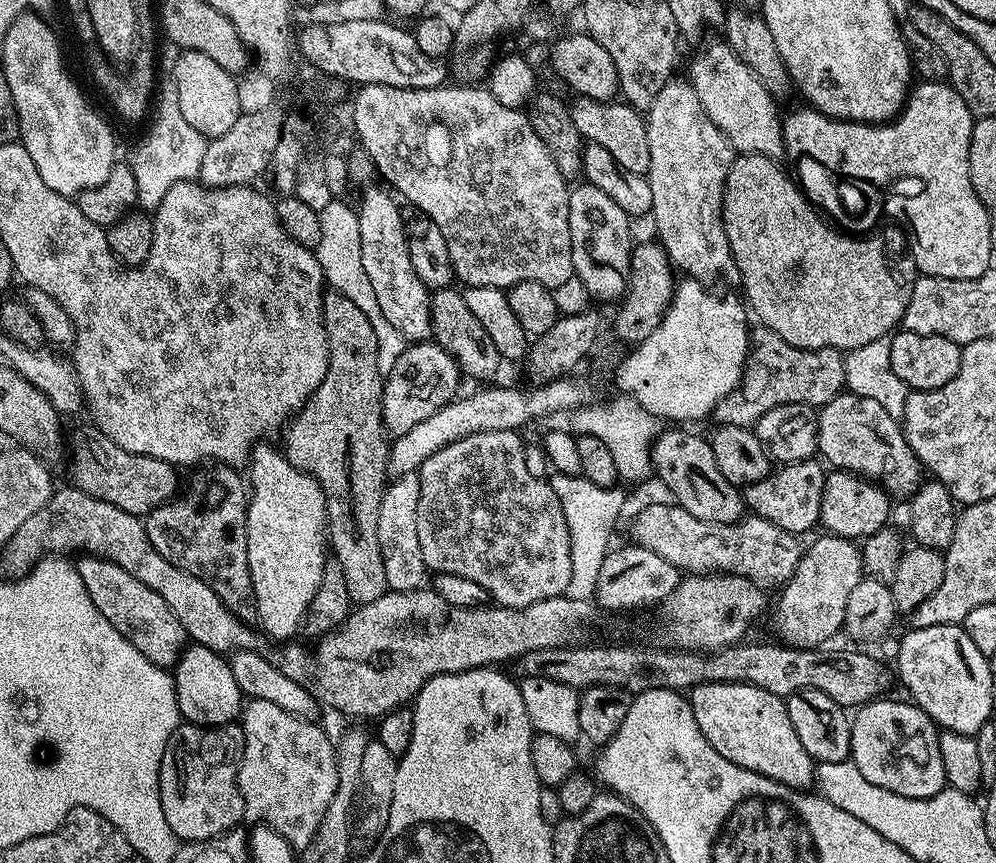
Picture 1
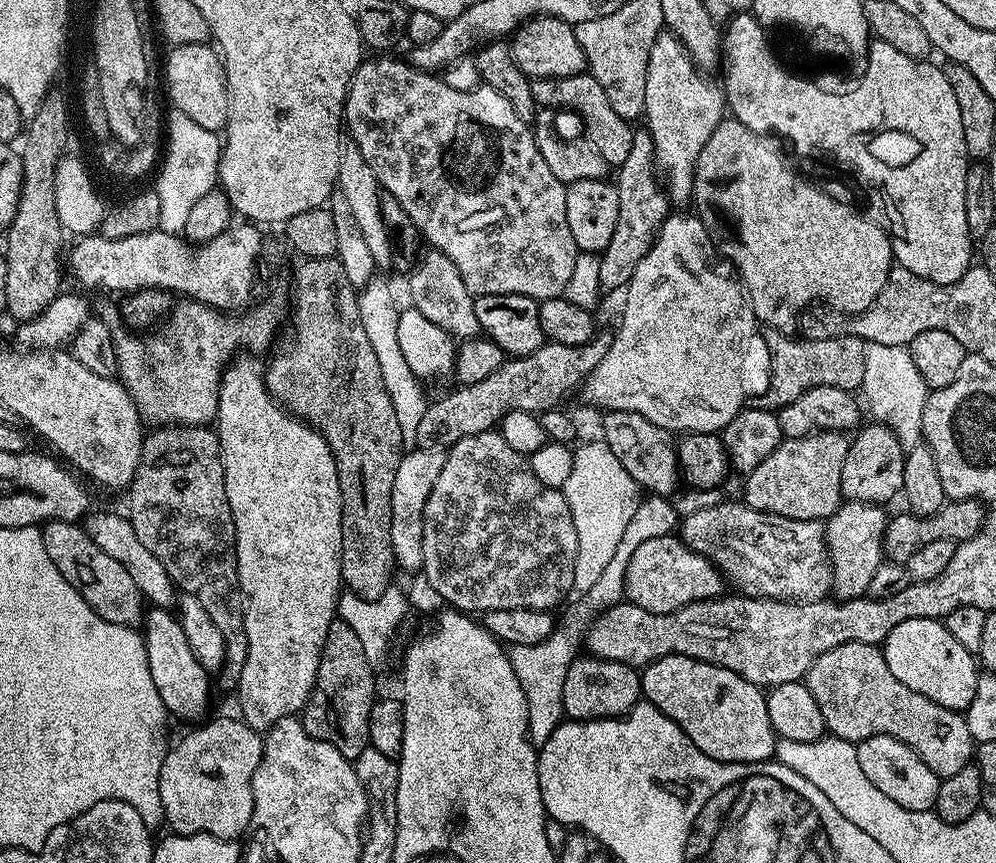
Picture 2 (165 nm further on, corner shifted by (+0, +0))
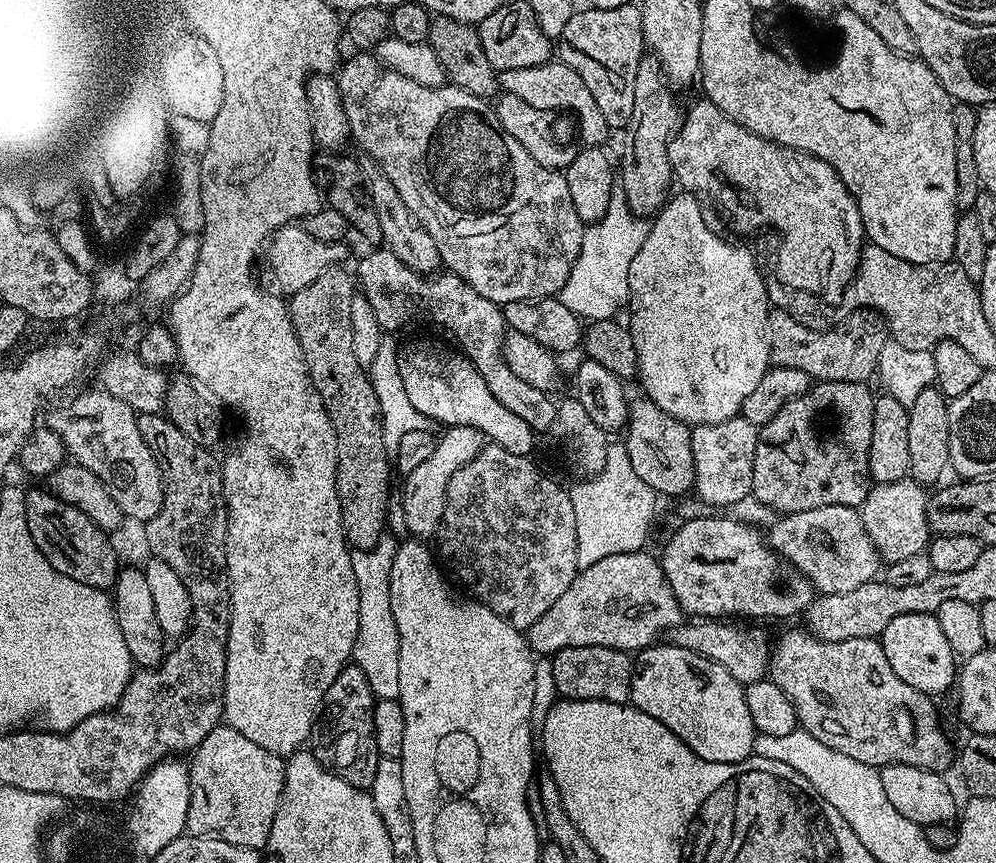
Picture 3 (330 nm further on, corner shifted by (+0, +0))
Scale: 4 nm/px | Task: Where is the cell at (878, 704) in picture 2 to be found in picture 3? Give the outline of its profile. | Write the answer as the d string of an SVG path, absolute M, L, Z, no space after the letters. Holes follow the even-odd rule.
M807 630L801 632L784 632L777 640L774 640L774 647L771 649L768 657L767 675L776 683L778 690L782 690L782 694L786 694L786 698L790 698L790 702L794 702L794 710L796 711L796 719L799 727L805 732L814 734L814 738L818 738L818 742L826 742L826 746L830 746L834 750L838 750L842 754L846 754L850 758L854 758L854 762L862 762L866 766L874 769L885 768L888 764L905 764L906 766L918 766L919 768L928 768L931 772L941 774L947 773L947 768L954 764L954 748L948 745L948 740L944 737L944 732L940 729L940 716L936 713L933 697L926 695L924 692L914 690L914 686L906 686L906 682L902 682L902 678L898 678L898 674L894 674L894 669L890 667L890 662L886 662L886 650L880 645L879 639L876 638L850 638L842 642L826 642L819 640L817 636L813 636Z

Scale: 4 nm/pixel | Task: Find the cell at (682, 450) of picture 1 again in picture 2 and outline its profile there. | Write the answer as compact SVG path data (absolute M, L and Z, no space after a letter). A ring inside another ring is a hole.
M604 412L604 434L602 440L608 444L611 453L622 462L622 467L634 478L645 493L654 496L671 497L681 487L682 477L680 475L680 463L676 461L676 445L673 433L667 428L660 428L654 422L642 418L642 414L633 412Z

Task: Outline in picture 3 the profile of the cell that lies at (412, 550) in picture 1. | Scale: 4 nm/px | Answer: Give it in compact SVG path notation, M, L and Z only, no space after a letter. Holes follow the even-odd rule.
M454 426L453 428L448 428L445 431L445 436L442 435L437 439L436 445L434 446L434 454L430 454L430 458L426 458L426 462L421 462L420 465L415 470L410 470L403 477L404 480L404 497L401 498L400 504L404 507L404 524L408 527L407 535L412 538L429 538L428 536L435 537L437 533L440 531L440 519L442 518L442 514L444 513L444 499L446 498L446 486L450 482L450 478L454 478L454 474L458 470L462 470L462 466L466 466L466 462L470 462L473 458L476 457L477 454L484 449L484 445L486 443L486 438L484 435L477 430L477 428L471 428L470 426Z

